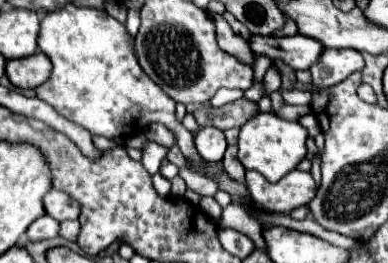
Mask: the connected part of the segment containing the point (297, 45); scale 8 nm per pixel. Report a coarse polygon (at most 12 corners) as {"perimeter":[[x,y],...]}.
{"perimeter":[[252,35],[254,55],[310,69],[322,43],[304,35]]}

